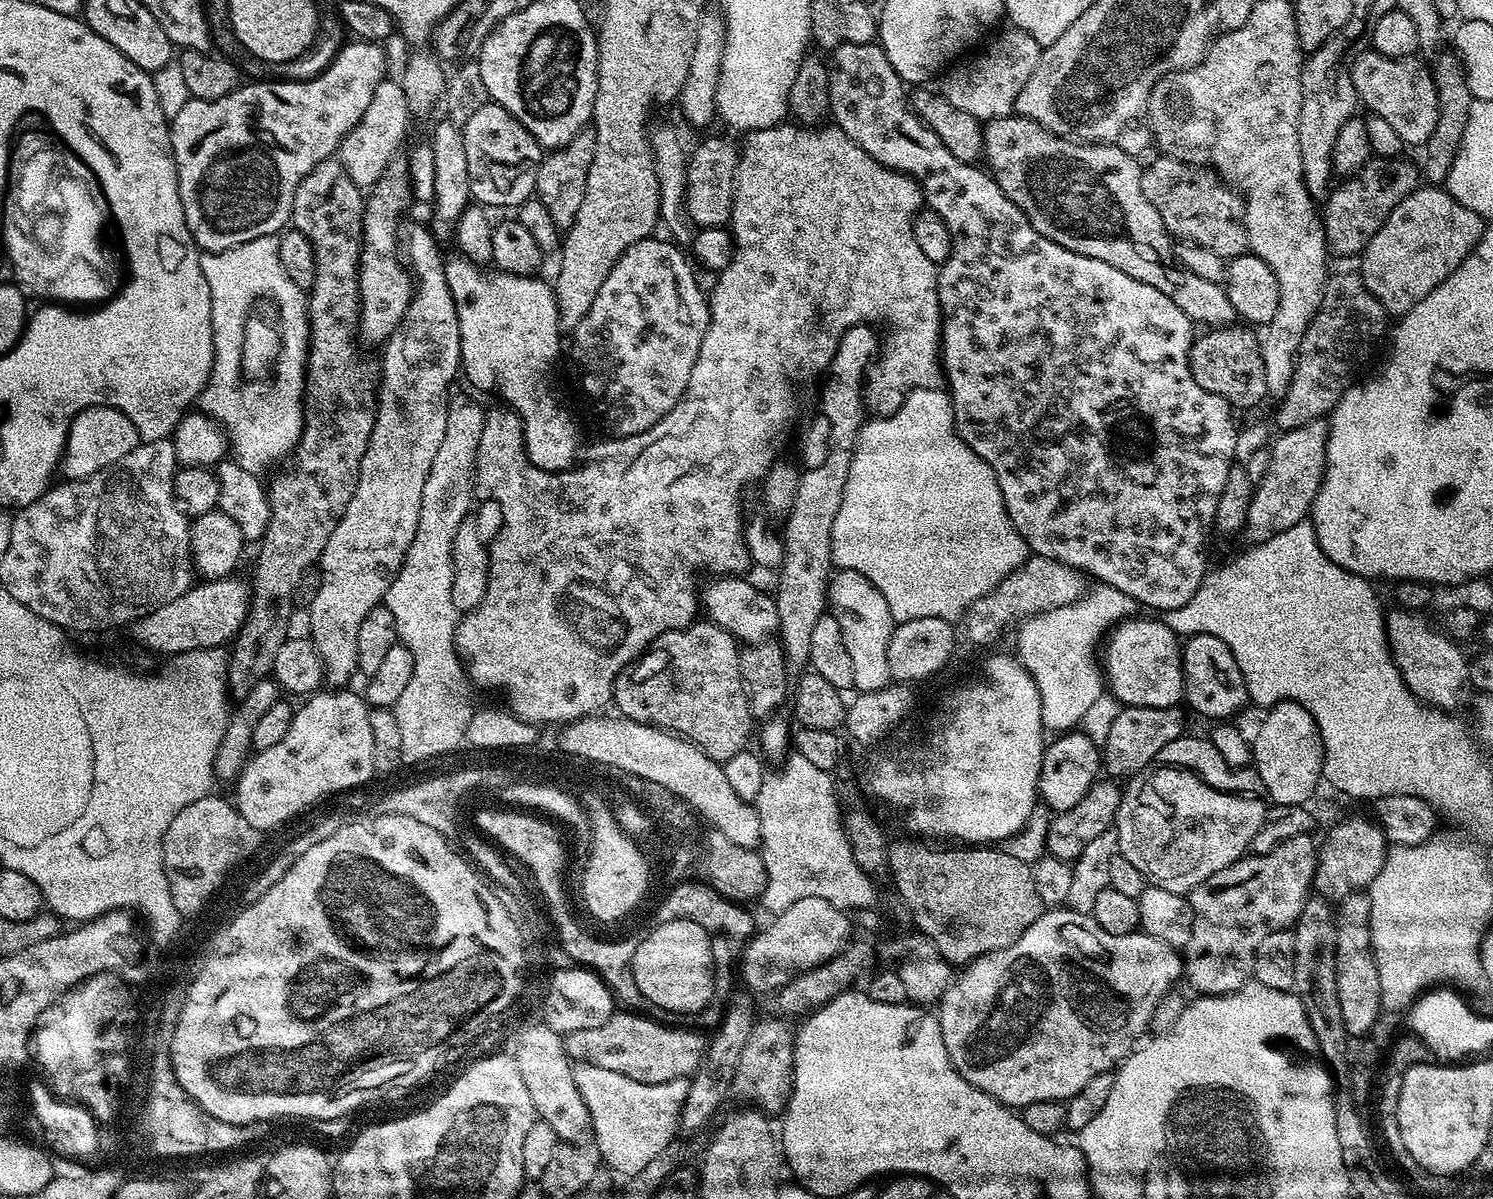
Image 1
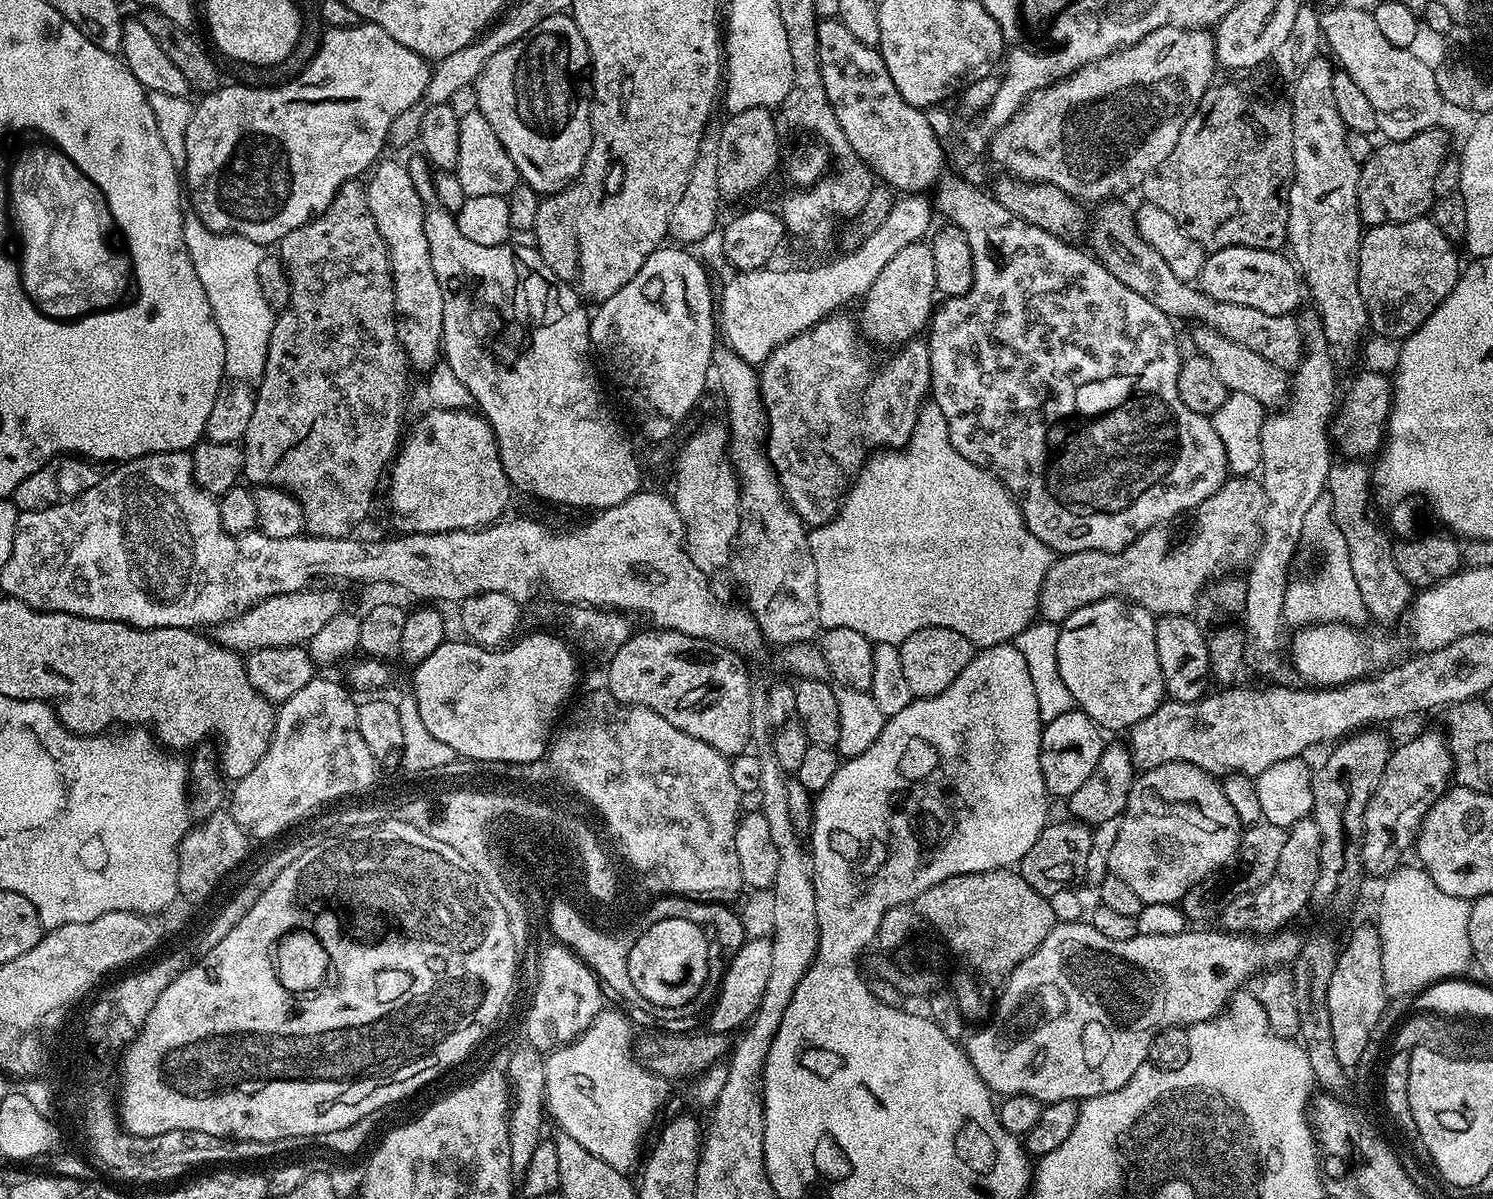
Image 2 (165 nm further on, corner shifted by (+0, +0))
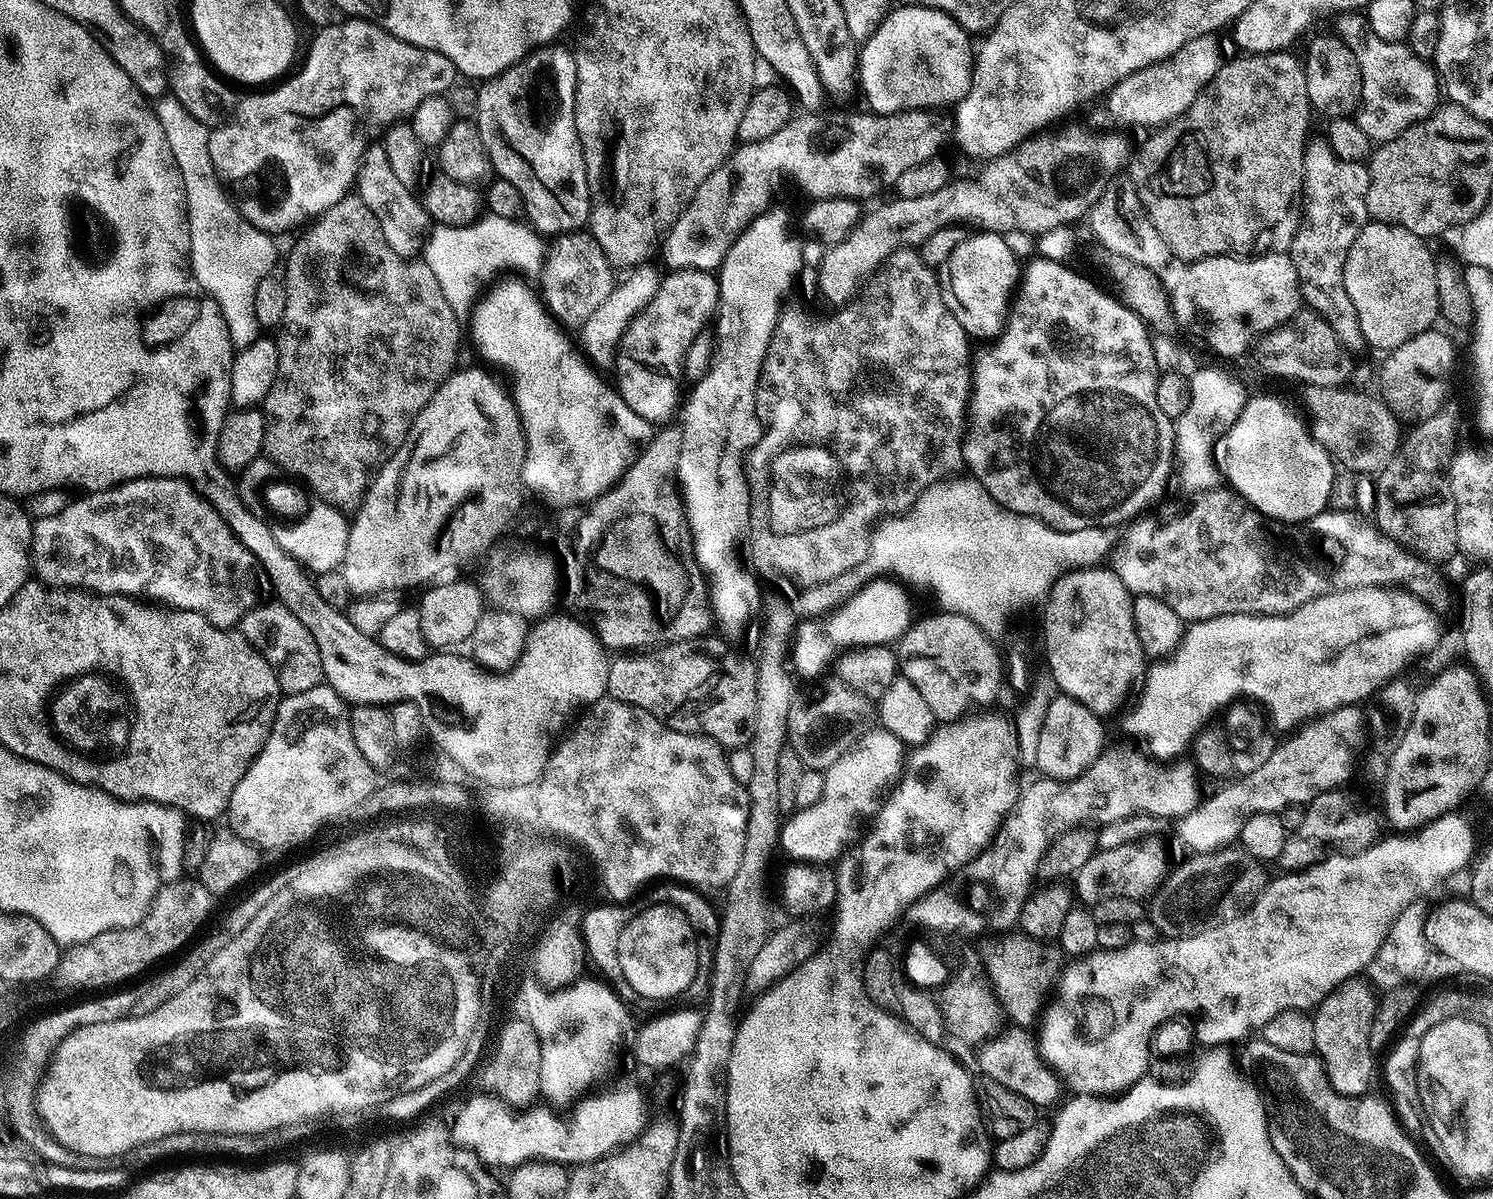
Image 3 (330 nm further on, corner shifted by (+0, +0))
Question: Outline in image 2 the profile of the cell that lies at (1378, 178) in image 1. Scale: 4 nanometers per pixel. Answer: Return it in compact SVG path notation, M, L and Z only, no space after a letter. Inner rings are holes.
M1443 127L1427 128L1422 134L1414 134L1414 138L1405 140L1389 140L1381 143L1370 154L1365 164L1360 165L1360 177L1358 178L1358 210L1360 211L1360 223L1364 226L1378 224L1397 224L1407 220L1416 220L1419 216L1428 216L1432 210L1434 198L1434 178L1438 174L1438 166L1442 166L1444 160L1449 159L1448 136L1443 132Z

